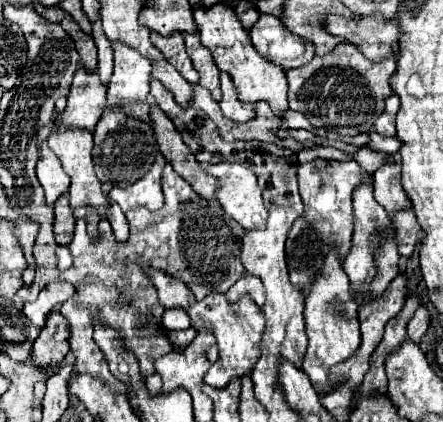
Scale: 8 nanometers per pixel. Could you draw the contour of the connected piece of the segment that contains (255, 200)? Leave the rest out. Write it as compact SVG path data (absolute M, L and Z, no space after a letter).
M207 164L205 172L217 178L217 200L223 210L247 230L263 230L267 210L257 178L243 164Z

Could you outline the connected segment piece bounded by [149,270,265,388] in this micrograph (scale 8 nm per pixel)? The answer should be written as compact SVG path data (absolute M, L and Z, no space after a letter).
M151 270L149 274L157 286L159 300L165 308L175 308L175 306L183 308L189 314L191 324L195 328L201 328L203 322L211 322L211 326L215 330L217 346L219 346L219 360L217 360L217 364L213 364L209 368L209 372L205 376L205 384L223 388L231 382L231 378L243 378L253 370L255 362L259 360L259 350L261 350L259 344L261 344L261 336L265 330L265 318L263 318L261 310L251 302L249 296L241 298L235 306L231 306L225 300L225 294L209 294L203 302L197 302L193 298L193 294L189 292L189 288L183 282L179 282L177 278L171 278L171 276L155 272L155 270Z

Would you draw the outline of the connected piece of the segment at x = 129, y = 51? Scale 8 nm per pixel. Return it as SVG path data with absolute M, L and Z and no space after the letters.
M113 42L115 70L107 90L107 108L113 110L119 104L143 102L149 96L151 62L137 50Z

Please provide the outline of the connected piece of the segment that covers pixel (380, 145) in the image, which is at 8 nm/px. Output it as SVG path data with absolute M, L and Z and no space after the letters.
M371 132L371 142L369 142L367 148L379 150L379 152L385 152L385 154L393 154L401 148L401 142L397 138L387 138L387 136L381 136L377 132Z

